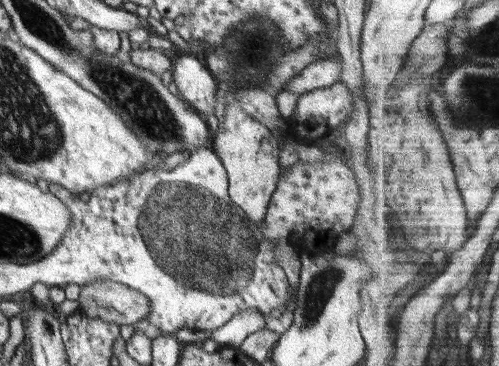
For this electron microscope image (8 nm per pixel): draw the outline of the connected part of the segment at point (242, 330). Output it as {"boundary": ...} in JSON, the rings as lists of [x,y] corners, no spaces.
{"boundary":[[[254,309],[241,310],[235,314],[230,321],[220,330],[212,330],[211,338],[223,346],[239,348],[241,344],[254,332],[264,328],[266,316]]]}

